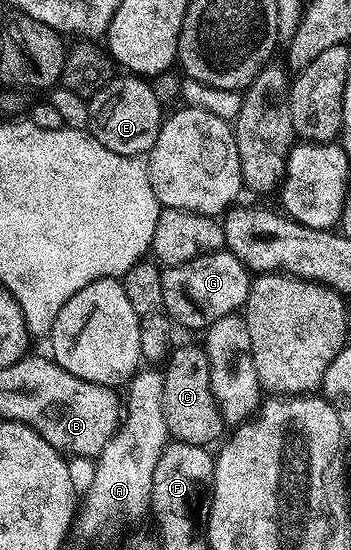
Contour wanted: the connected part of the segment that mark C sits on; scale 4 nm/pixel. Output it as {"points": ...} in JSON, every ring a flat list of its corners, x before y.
{"points":[[201,344,182,345,179,349,177,346,171,352,166,367,162,373,164,383,162,410,167,434,176,441,213,446,213,441,218,436,219,438,223,436,224,422,212,395,210,364,205,348]]}

